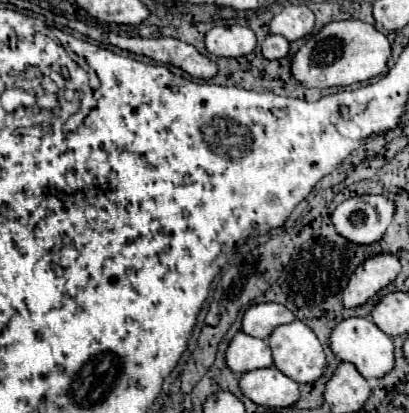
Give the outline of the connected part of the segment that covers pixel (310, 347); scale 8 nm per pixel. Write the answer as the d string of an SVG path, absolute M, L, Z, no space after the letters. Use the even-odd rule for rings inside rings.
M294 319L294 323L286 323L282 327L276 327L270 333L268 345L272 349L274 367L278 371L282 371L286 377L294 379L296 383L310 383L310 381L316 381L322 375L324 363L326 363L326 355L322 351L320 341L314 335L314 331L310 327L306 327L302 321Z

